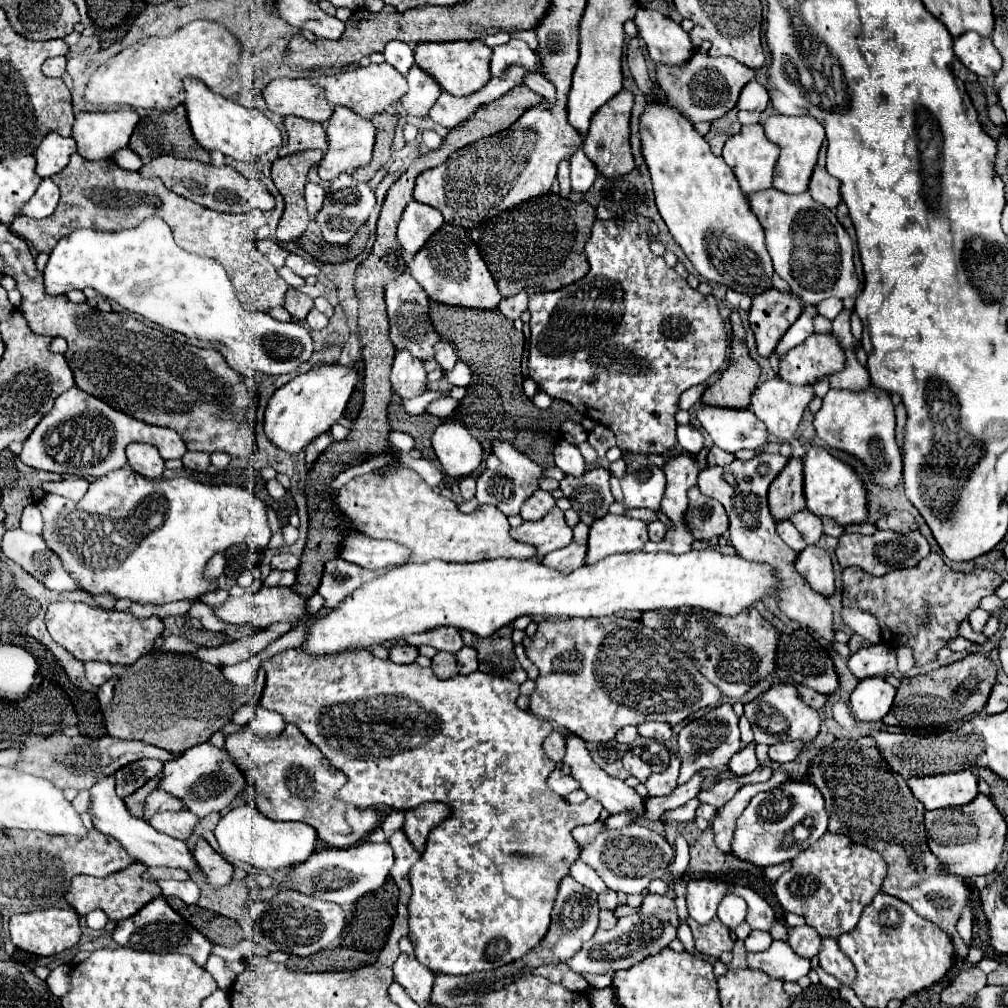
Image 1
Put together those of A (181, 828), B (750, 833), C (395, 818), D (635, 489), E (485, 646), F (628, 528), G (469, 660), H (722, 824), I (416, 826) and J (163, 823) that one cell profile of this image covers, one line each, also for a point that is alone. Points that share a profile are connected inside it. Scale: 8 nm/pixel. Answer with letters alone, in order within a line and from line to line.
A J
B
C
D
E
F
G
H
I

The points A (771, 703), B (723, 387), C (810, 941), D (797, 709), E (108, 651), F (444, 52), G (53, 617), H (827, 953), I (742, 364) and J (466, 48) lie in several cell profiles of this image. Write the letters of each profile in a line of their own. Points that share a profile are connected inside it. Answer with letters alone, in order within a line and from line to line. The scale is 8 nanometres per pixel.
A D
B I
C
E G
F J
H

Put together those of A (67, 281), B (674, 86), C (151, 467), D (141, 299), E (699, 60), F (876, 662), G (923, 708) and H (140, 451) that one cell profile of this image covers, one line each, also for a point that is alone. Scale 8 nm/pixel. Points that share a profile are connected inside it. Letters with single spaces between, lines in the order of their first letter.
A D
B E
C H
F
G

